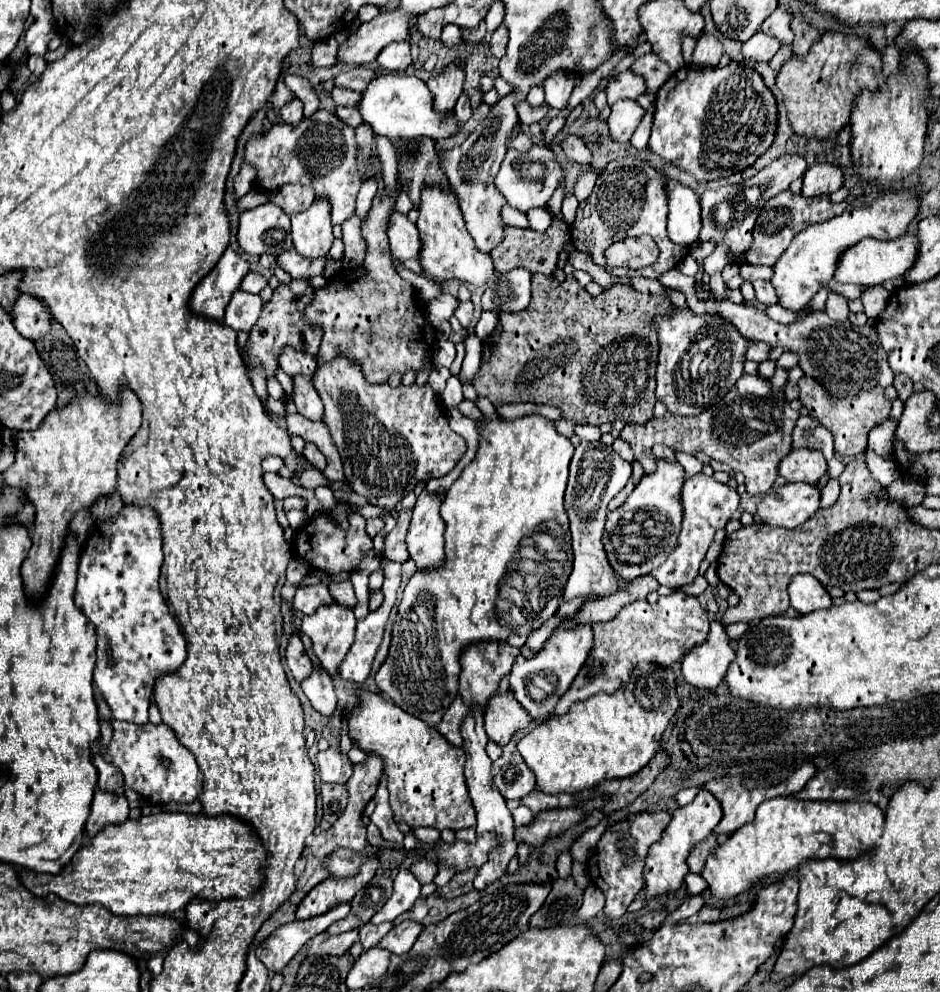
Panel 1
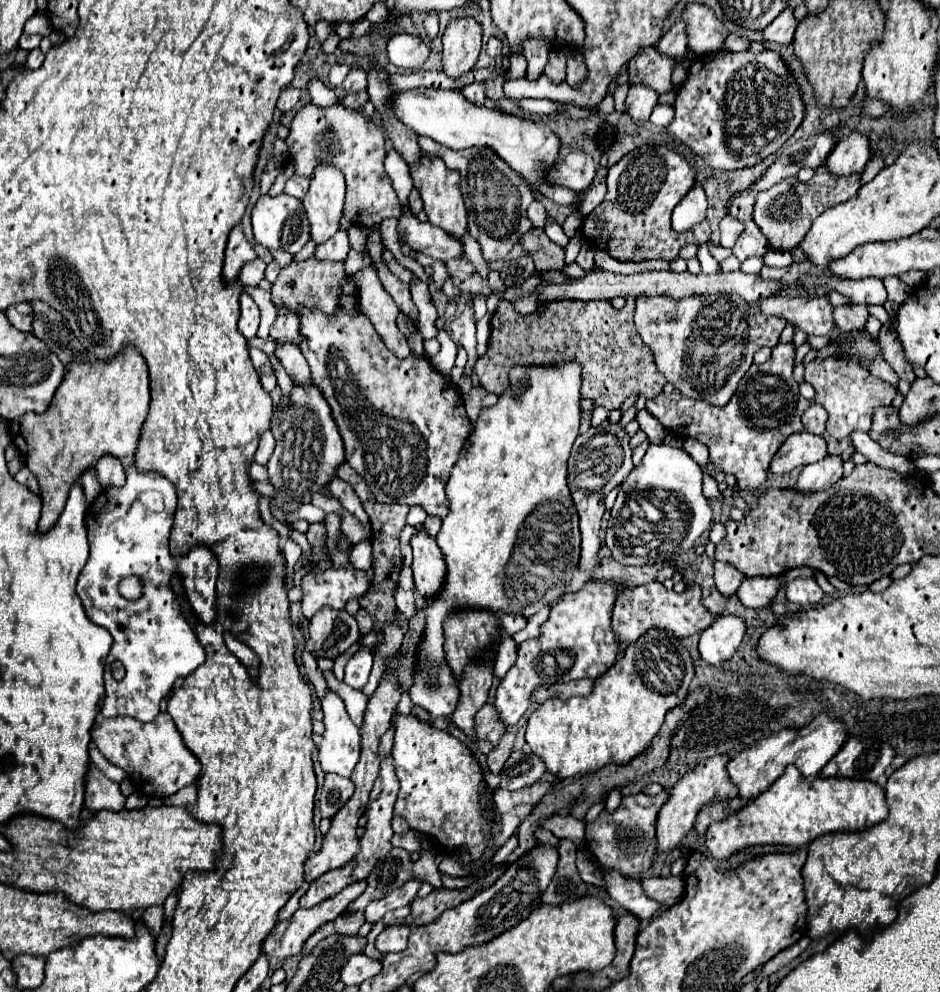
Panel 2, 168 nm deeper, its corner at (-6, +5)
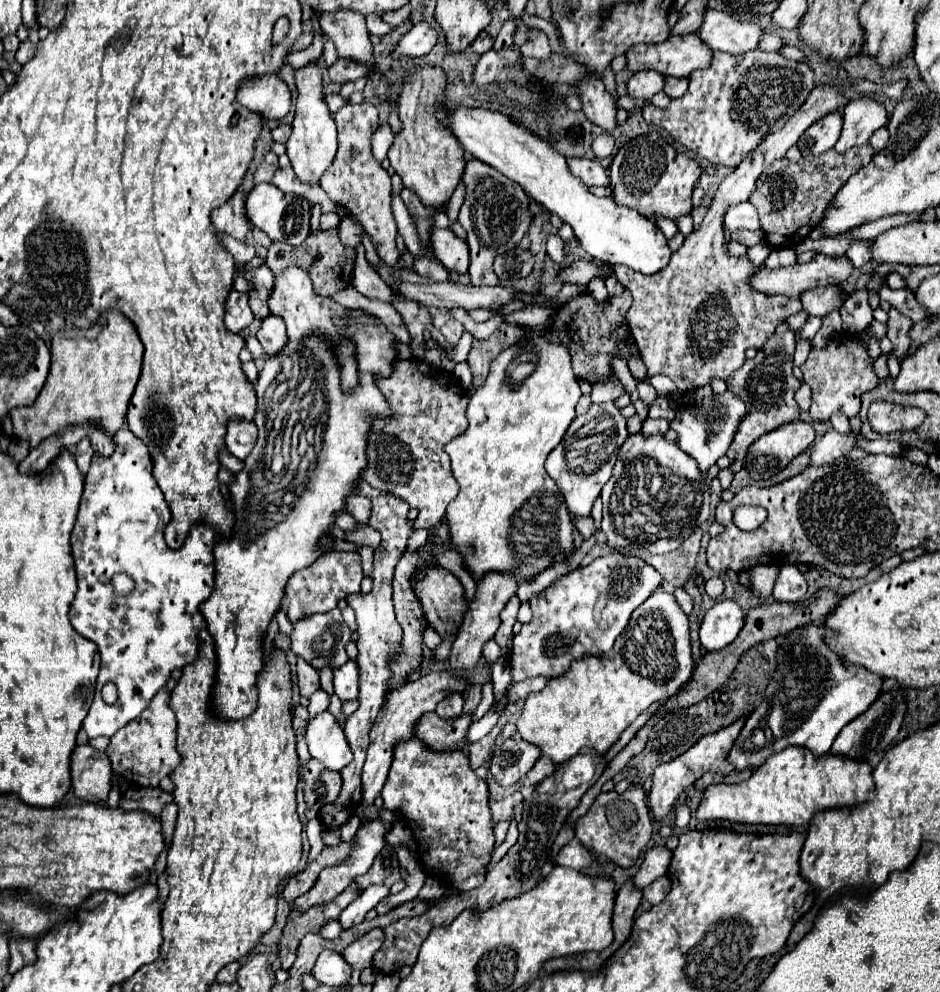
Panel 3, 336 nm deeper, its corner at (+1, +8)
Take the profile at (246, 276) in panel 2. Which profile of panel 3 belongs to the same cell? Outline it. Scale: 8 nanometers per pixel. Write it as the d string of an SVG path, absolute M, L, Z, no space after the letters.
M224 238L224 248L234 256L236 264L246 264L256 256L256 248L246 242L236 242L234 238Z

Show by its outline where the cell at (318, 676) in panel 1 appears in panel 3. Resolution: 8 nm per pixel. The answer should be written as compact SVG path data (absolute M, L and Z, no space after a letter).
M330 712L316 714L306 726L306 742L312 758L320 760L328 770L342 770L352 762L352 752L344 730Z

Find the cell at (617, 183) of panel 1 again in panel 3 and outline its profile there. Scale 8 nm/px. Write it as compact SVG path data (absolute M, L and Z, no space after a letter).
M650 132L630 140L618 150L610 166L610 190L612 200L620 206L634 208L646 218L670 218L678 220L692 212L690 194L702 168L696 160L676 152L658 132Z

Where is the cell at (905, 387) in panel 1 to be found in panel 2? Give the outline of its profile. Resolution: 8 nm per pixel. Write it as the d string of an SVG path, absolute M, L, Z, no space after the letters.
M895 319L887 321L879 333L879 343L881 343L881 353L883 359L895 369L895 373L905 379L907 383L915 381L915 373L911 363L903 357L903 349L899 349L899 341L897 341L897 329L895 329Z

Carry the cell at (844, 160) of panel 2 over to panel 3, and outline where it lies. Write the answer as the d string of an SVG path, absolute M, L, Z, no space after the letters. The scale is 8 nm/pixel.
M850 100L842 112L842 118L842 134L834 146L840 154L850 150L854 144L868 142L872 132L886 126L888 122L884 106L874 100Z

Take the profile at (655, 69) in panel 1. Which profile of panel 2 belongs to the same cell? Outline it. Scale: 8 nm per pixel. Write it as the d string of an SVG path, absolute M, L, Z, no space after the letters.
M677 21L659 41L657 49L665 55L671 57L683 57L687 53L687 35L685 35L685 25L683 21Z

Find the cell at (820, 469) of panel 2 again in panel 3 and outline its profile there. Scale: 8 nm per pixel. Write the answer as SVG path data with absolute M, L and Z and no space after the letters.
M828 430L818 442L814 442L810 452L810 466L826 466L828 462L834 462L842 456L846 456L854 448L856 436L852 434L838 434L834 430Z

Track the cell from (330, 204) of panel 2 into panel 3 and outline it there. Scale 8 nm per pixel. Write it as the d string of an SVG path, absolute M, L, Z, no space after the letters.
M308 64L300 70L296 70L296 88L298 88L298 102L296 102L296 116L292 122L292 136L286 142L288 156L292 160L292 168L296 176L304 184L320 184L322 174L332 166L332 160L336 156L336 124L332 120L332 114L324 102L322 94L322 76L320 68L316 64Z

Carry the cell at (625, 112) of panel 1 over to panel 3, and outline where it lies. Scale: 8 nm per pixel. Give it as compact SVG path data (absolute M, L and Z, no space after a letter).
M652 70L636 72L628 80L626 86L628 86L628 96L630 98L642 98L642 100L650 102L652 96L664 88L664 74L652 72Z

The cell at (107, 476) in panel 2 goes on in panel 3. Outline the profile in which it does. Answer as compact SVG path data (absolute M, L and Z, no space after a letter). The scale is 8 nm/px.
M92 430L90 432L90 442L92 442L92 448L98 456L104 456L104 458L110 458L114 454L114 442L112 438L108 438L102 430Z

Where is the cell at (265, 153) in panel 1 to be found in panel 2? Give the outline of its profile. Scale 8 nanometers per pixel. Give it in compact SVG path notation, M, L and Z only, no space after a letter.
M341 103L327 109L317 105L305 105L295 113L289 129L291 131L287 137L287 145L297 175L311 177L319 161L335 163L343 171L347 181L343 217L347 221L351 221L353 225L373 227L379 225L383 219L401 217L401 205L397 209L397 193L383 169L383 159L387 153L383 127L367 119L363 111L349 109Z

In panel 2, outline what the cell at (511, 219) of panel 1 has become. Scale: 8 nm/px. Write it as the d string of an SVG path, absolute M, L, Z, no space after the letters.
M533 201L531 207L527 209L527 215L531 217L531 223L535 227L543 227L545 221L547 221L547 213L545 213L545 207L543 207L541 201Z

